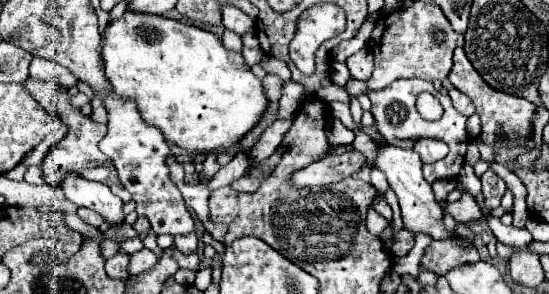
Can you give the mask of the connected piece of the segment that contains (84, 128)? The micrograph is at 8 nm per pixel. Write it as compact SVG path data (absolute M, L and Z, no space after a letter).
M60 88L58 108L60 108L60 116L62 116L64 124L68 126L68 134L66 134L66 136L64 136L64 138L62 138L50 152L48 152L48 156L44 158L44 170L48 170L52 164L58 166L62 172L70 172L70 170L74 170L74 172L78 172L80 176L84 176L84 178L88 178L88 180L96 180L96 182L108 184L110 190L112 190L116 196L120 196L124 202L130 200L130 194L124 190L124 186L122 186L120 180L118 180L118 172L116 172L116 168L114 168L114 166L110 164L110 160L98 150L98 142L104 138L104 134L106 134L106 126L94 122L94 120L88 118L88 116L82 116L78 108L70 106L70 104L66 102L64 92L66 92L66 90Z

